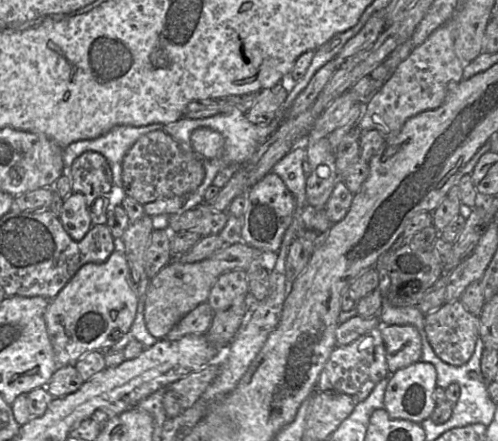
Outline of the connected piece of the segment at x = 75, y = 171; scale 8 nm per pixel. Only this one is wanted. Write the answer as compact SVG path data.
M89 151L82 153L67 172L72 191L81 193L90 207L93 202L105 196L112 188L111 168L103 155Z

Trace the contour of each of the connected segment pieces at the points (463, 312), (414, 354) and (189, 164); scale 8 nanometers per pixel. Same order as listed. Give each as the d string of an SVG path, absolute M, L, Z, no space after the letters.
M460 300L446 302L436 310L425 315L425 332L435 354L453 366L462 366L472 357L480 340L479 317L471 314Z
M383 325L382 338L390 374L421 361L422 339L412 325Z
M163 131L141 136L122 162L122 189L126 196L141 205L161 198L181 197L192 193L202 183L205 170L194 151L186 151L177 140Z

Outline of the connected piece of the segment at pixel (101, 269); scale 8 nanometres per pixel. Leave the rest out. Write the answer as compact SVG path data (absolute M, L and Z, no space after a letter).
M118 243L106 261L84 264L50 300L44 318L58 367L74 366L85 353L106 348L129 332L139 298L132 288L128 262L119 246Z

